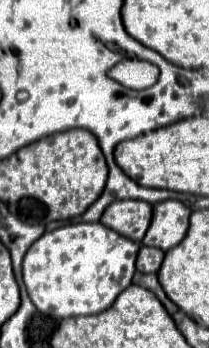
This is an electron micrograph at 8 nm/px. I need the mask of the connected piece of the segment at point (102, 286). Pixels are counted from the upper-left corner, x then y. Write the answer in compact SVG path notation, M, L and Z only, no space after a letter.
M101 222L67 224L45 232L27 250L23 260L23 282L37 310L51 318L87 316L107 310L115 298L133 282L141 244L117 234Z

